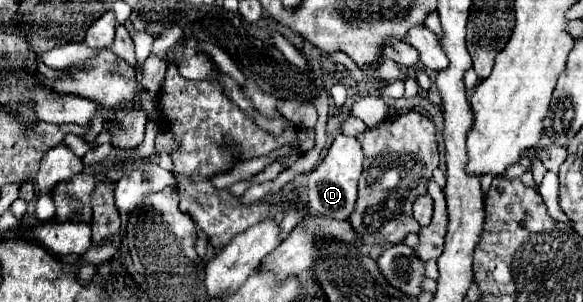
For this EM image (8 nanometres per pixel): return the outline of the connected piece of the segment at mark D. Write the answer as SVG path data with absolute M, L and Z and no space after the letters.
M338 135L332 147L328 149L324 161L308 177L308 213L312 213L314 217L330 217L338 221L348 219L356 203L356 193L358 193L356 185L362 173L362 159L364 153L358 139Z

